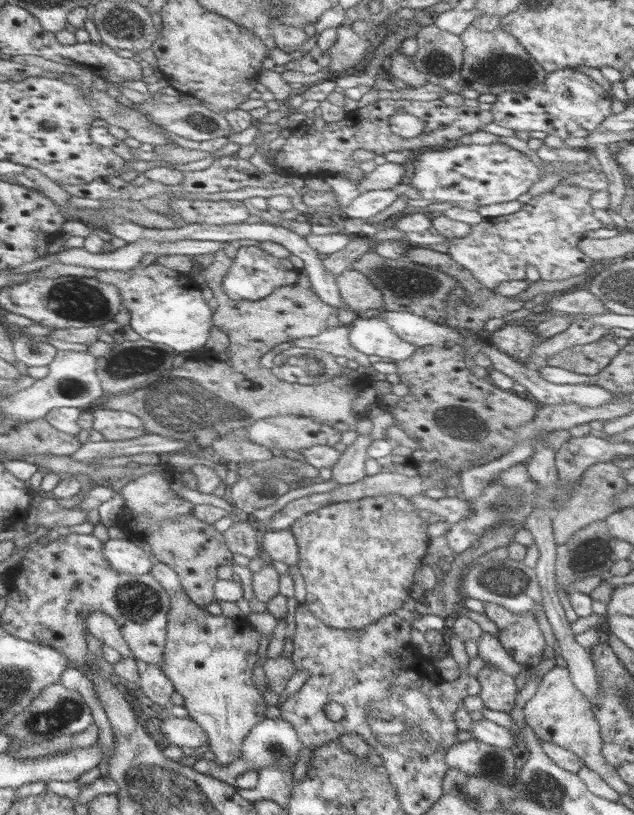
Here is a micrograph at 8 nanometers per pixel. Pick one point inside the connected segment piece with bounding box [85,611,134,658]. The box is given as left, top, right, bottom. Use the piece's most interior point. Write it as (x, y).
(98, 624)

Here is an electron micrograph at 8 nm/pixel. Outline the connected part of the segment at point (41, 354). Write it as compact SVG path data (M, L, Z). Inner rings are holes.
M23 334L12 340L13 352L17 361L25 366L48 366L53 360L56 350L45 341L32 339Z

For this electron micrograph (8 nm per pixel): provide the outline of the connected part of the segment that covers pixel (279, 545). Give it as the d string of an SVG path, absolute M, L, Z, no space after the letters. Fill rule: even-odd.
M289 529L277 532L266 531L261 540L261 548L267 553L270 560L295 566L298 561L298 548L295 538Z

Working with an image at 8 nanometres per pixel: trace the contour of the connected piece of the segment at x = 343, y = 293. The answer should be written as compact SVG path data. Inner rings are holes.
M347 269L339 274L335 283L343 304L357 315L363 315L366 310L378 309L383 305L379 290L355 270Z

